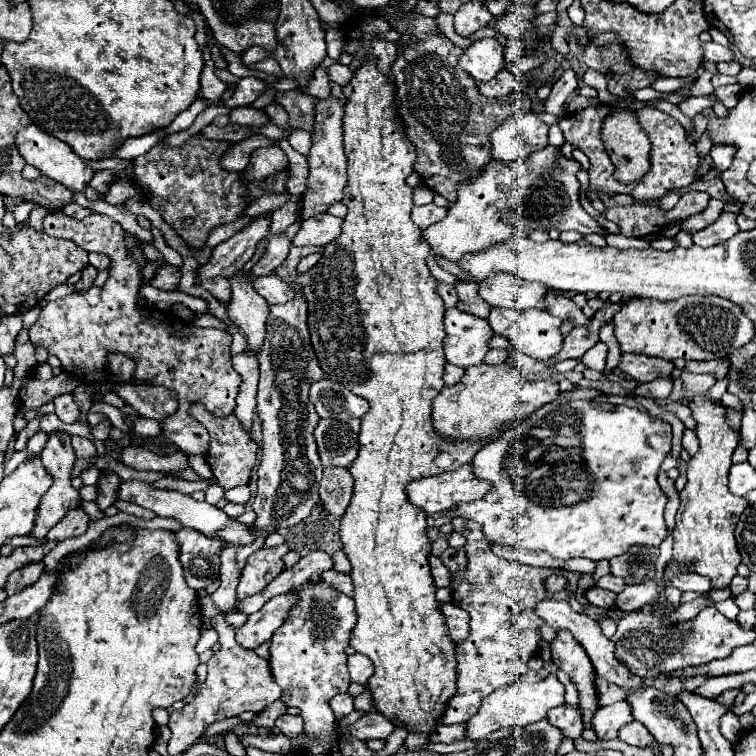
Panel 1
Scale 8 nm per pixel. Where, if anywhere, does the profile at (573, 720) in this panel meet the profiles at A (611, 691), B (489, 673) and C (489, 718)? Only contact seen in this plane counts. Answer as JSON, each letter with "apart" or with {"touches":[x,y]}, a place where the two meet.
{"A":"apart","B":"apart","C":{"touches":[553,708]}}

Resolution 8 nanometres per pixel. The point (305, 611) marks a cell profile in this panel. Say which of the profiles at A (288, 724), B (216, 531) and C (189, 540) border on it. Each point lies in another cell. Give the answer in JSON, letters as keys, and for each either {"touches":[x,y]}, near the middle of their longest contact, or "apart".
{"A":{"touches":[302,722]},"B":"apart","C":"apart"}

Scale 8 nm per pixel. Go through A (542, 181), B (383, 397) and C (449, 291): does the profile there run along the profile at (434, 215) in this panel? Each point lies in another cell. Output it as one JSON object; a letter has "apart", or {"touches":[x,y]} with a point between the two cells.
{"A":{"touches":[438,221]},"B":{"touches":[412,220]},"C":"apart"}

